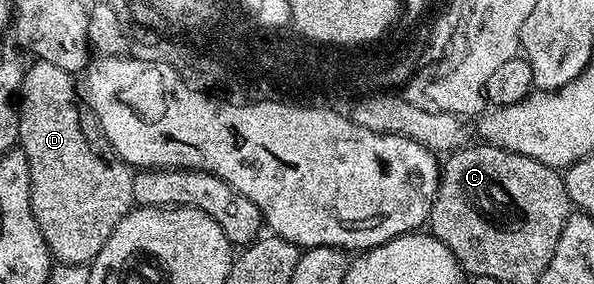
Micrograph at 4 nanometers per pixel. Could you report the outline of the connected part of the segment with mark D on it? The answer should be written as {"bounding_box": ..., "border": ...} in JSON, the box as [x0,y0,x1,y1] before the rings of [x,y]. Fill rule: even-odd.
{"bounding_box":[18,60,134,266],"border":[[[36,60],[33,61],[33,63],[32,67],[28,66],[27,69],[23,71],[23,78],[18,91],[18,113],[20,116],[18,146],[19,149],[26,152],[26,160],[30,164],[30,184],[32,185],[30,188],[30,204],[32,205],[34,220],[38,222],[38,228],[46,240],[48,250],[52,253],[52,257],[57,263],[66,266],[88,264],[98,256],[98,252],[102,252],[102,244],[106,244],[106,240],[110,240],[110,232],[114,232],[114,228],[118,228],[120,221],[128,215],[129,210],[133,209],[132,180],[134,174],[129,167],[125,166],[124,163],[119,160],[107,162],[107,160],[88,143],[88,138],[84,135],[83,128],[80,127],[80,106],[82,110],[82,102],[78,97],[77,79],[73,77],[73,75],[67,74],[62,68],[58,68],[49,62]]]}

